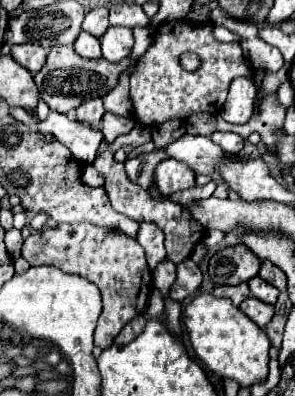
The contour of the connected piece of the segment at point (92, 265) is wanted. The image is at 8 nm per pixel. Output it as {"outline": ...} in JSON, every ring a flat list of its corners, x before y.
{"outline":[[89,221,63,223,31,233,21,247,21,255,31,265,55,265,67,273,83,275,93,281,103,297,103,317,95,329,95,345,107,349,119,331,137,315,145,313,147,299,153,291,153,273,147,265,143,247,123,231,93,225]]}

